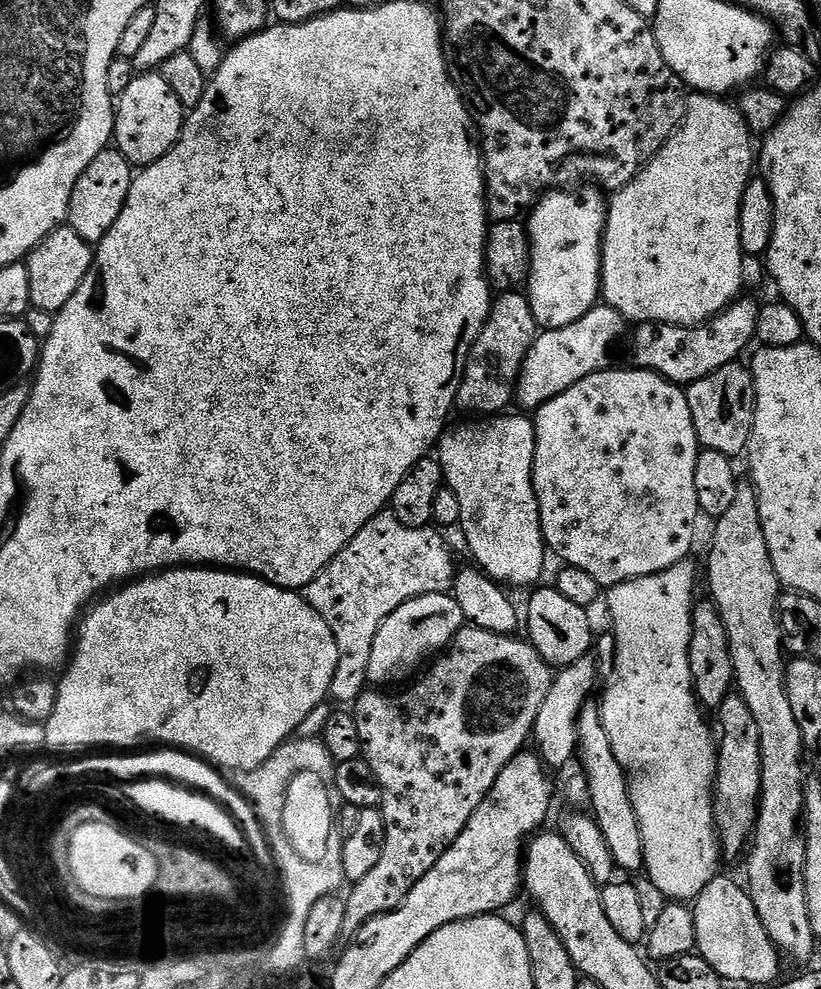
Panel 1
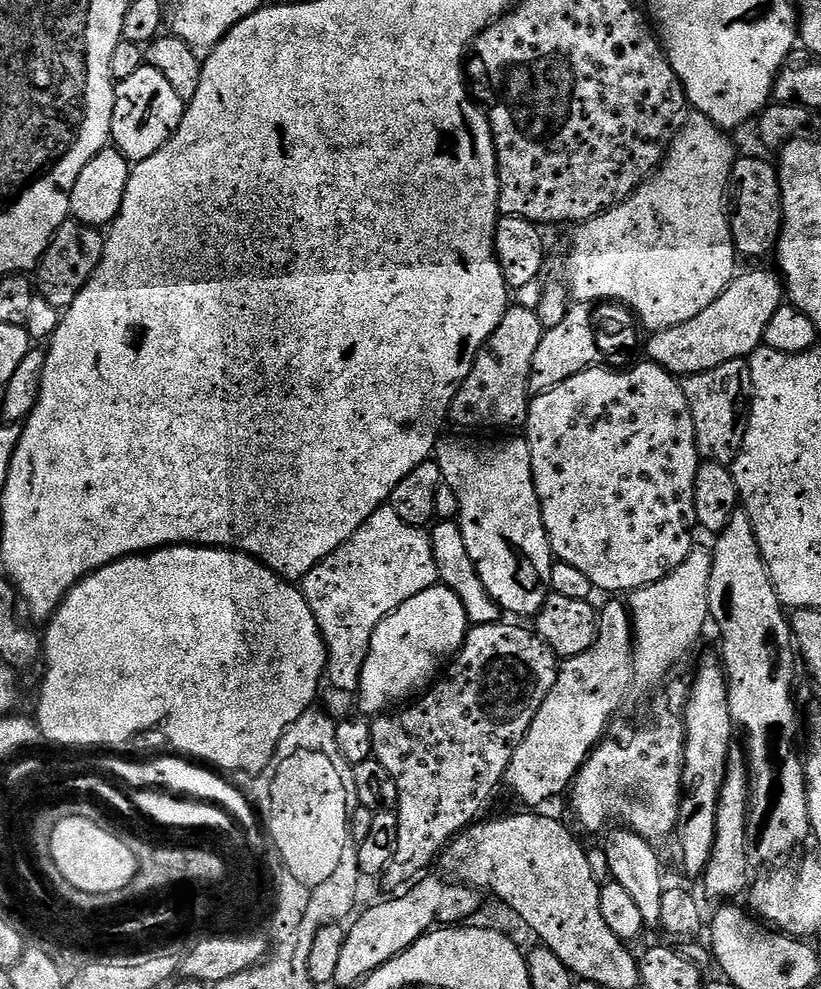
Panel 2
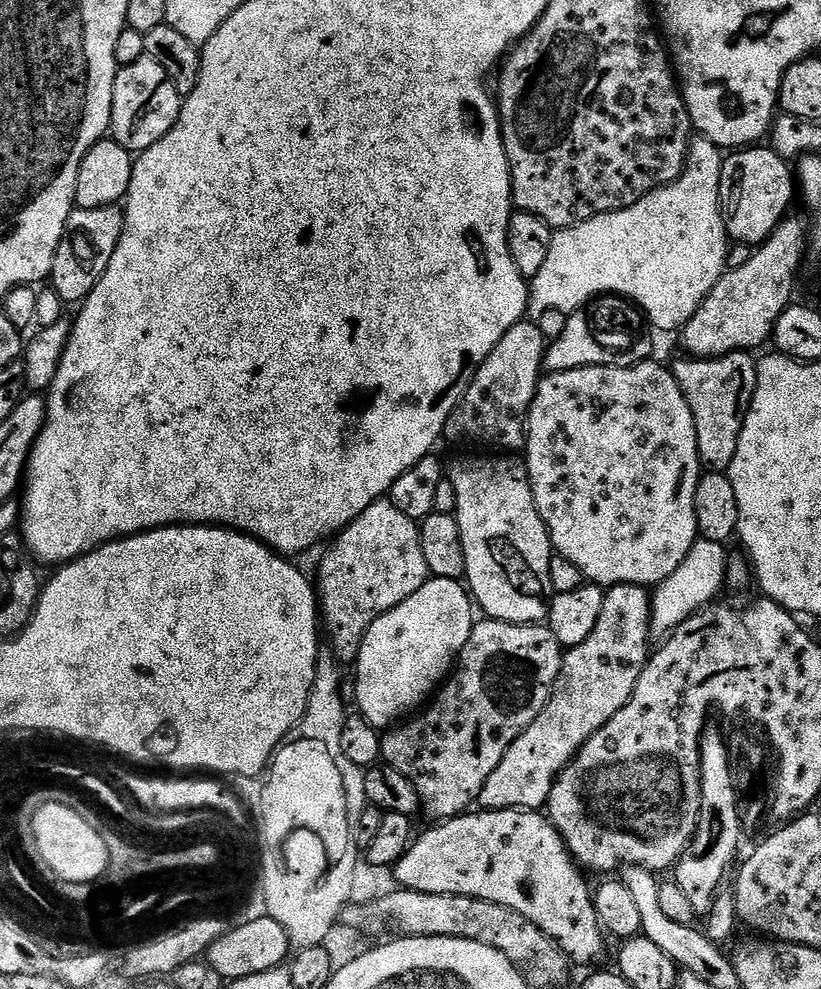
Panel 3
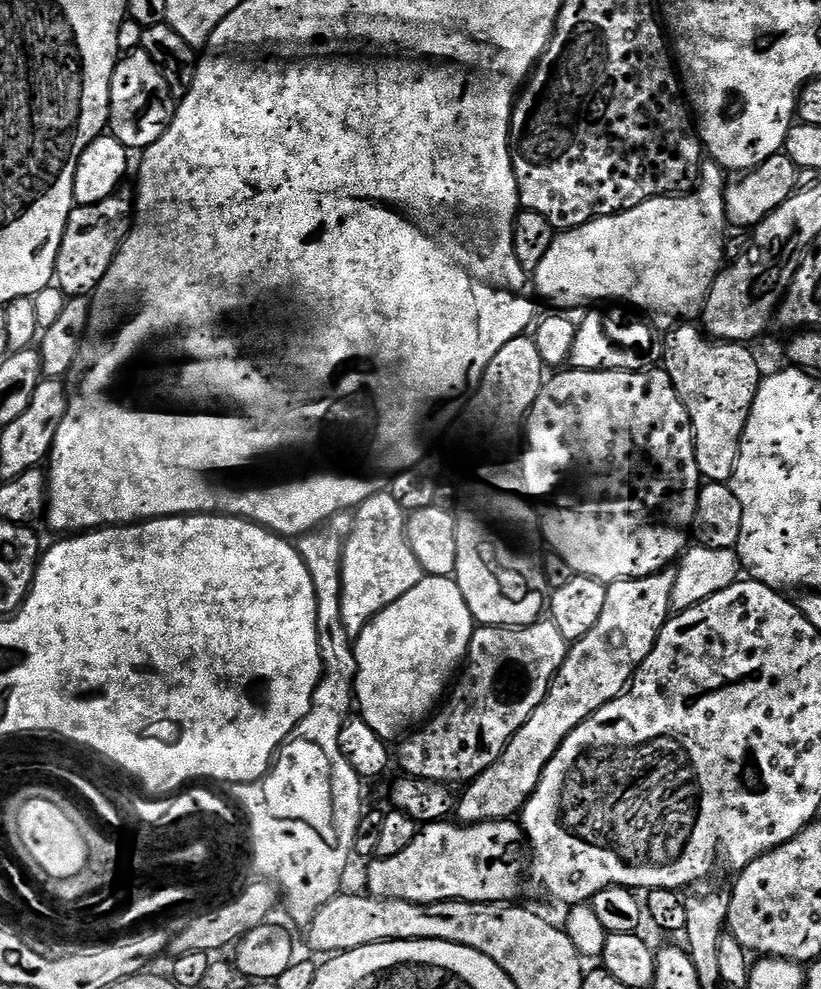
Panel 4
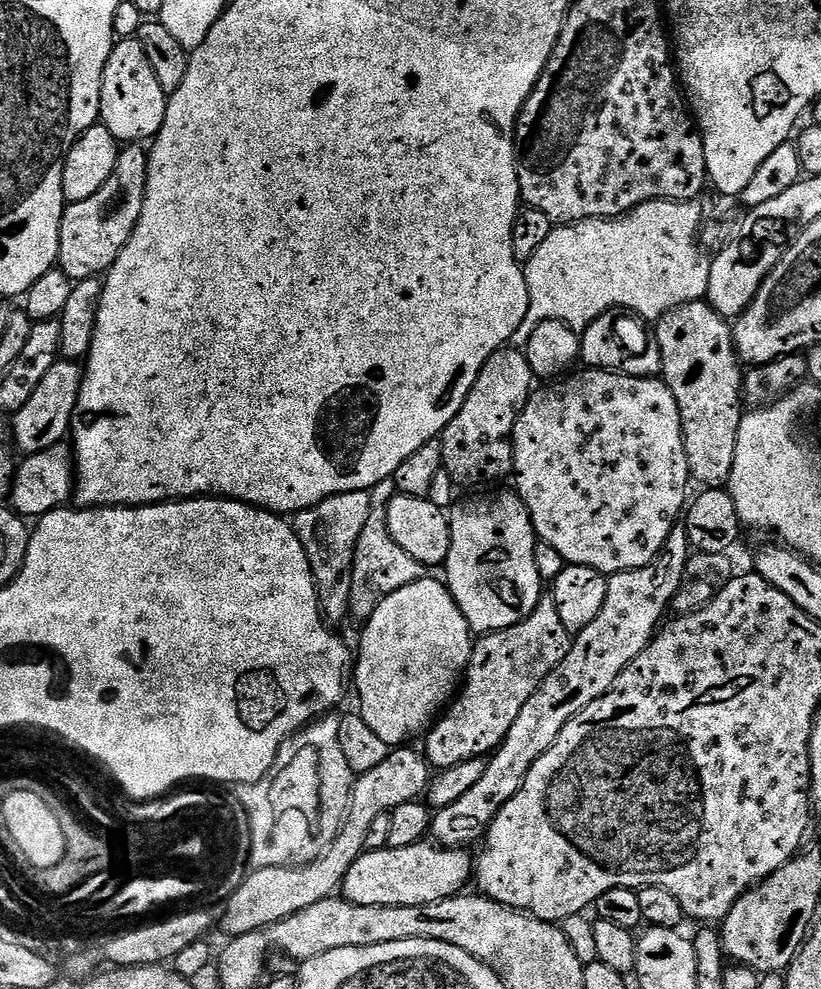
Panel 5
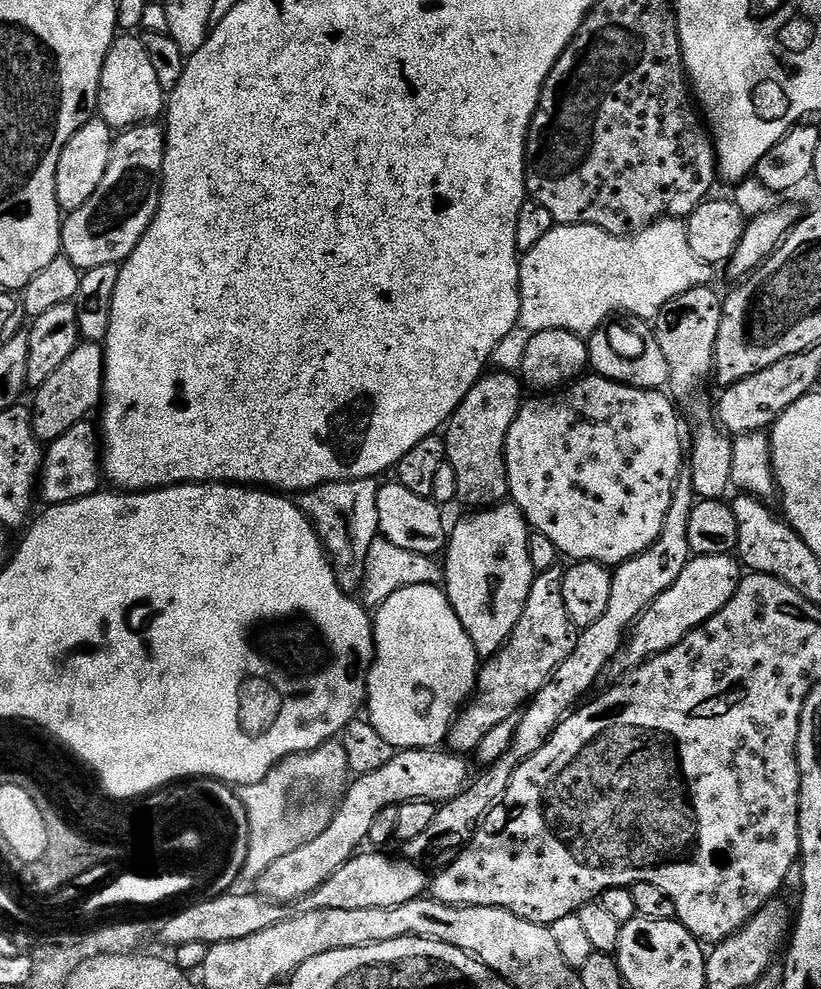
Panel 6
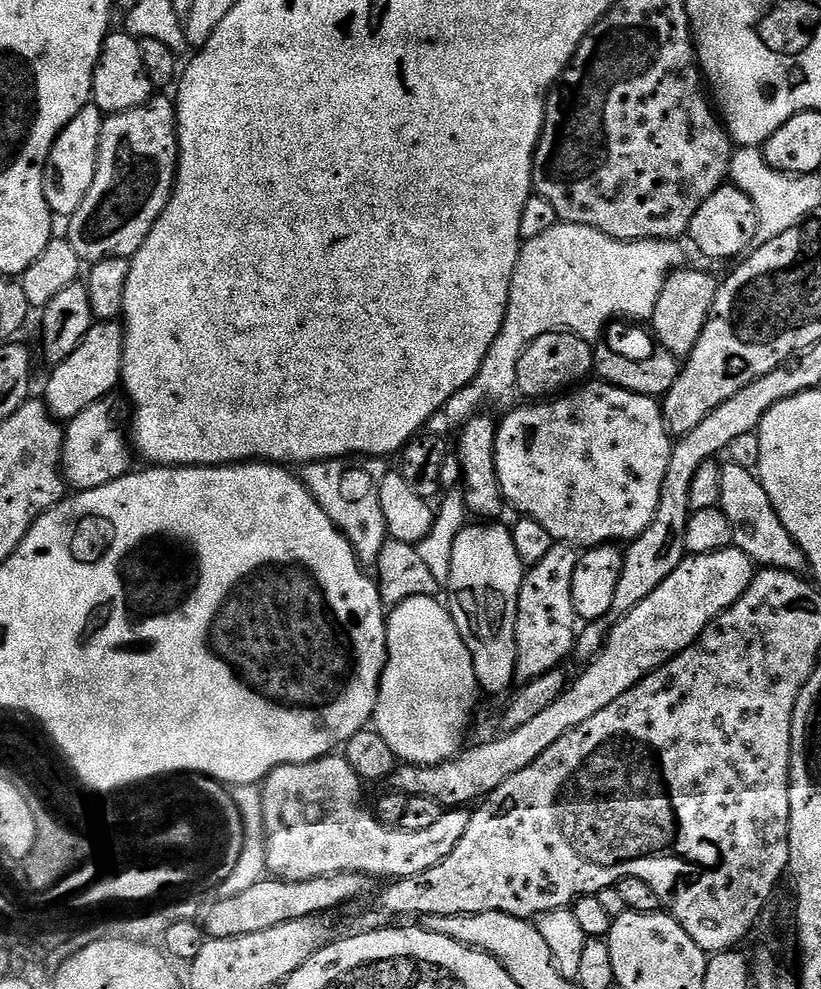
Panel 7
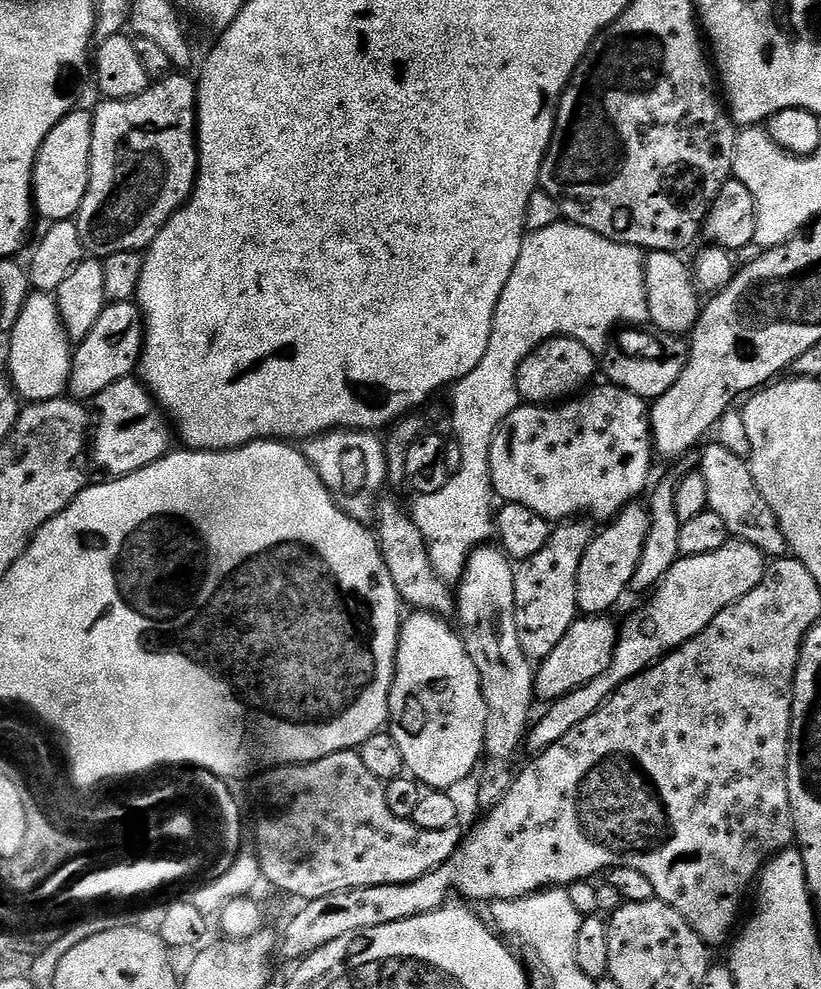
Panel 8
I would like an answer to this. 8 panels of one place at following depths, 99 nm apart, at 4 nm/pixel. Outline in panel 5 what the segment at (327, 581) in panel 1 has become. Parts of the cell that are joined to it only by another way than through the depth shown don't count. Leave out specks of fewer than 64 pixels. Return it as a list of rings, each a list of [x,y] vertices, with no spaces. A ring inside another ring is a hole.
[[[383,480],[377,488],[371,489],[372,513],[367,513],[360,537],[354,541],[356,553],[352,559],[352,603],[350,612],[353,617],[367,618],[390,594],[402,590],[402,586],[410,586],[415,580],[423,580],[426,576],[424,565],[414,562],[398,542],[390,535],[387,509],[393,496],[397,495],[396,485],[392,480]]]

